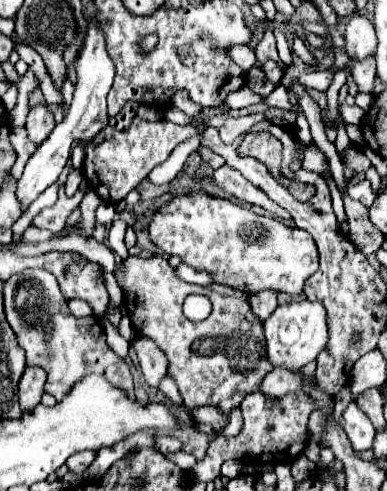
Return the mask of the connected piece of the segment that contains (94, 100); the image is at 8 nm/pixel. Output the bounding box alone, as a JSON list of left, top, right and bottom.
[18,21,115,211]

